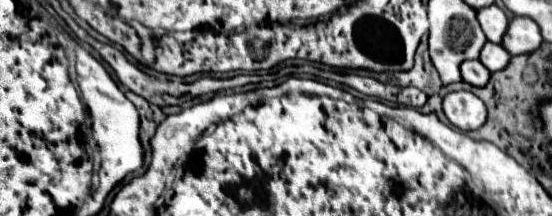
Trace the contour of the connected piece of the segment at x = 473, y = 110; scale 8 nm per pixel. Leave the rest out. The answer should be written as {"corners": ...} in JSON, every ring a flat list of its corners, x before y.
{"corners":[[467,90,449,92,443,98,443,112,459,130,477,130,487,120,487,108,483,100]]}

